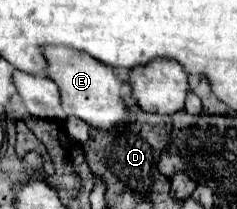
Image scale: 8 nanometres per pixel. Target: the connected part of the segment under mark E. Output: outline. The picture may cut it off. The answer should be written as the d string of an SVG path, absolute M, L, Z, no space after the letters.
M46 45L42 49L46 59L46 77L50 77L60 89L60 101L68 115L74 115L86 121L96 129L110 129L118 123L120 117L128 113L126 105L120 99L122 81L112 73L110 67L102 65L88 53L76 51L66 45Z

